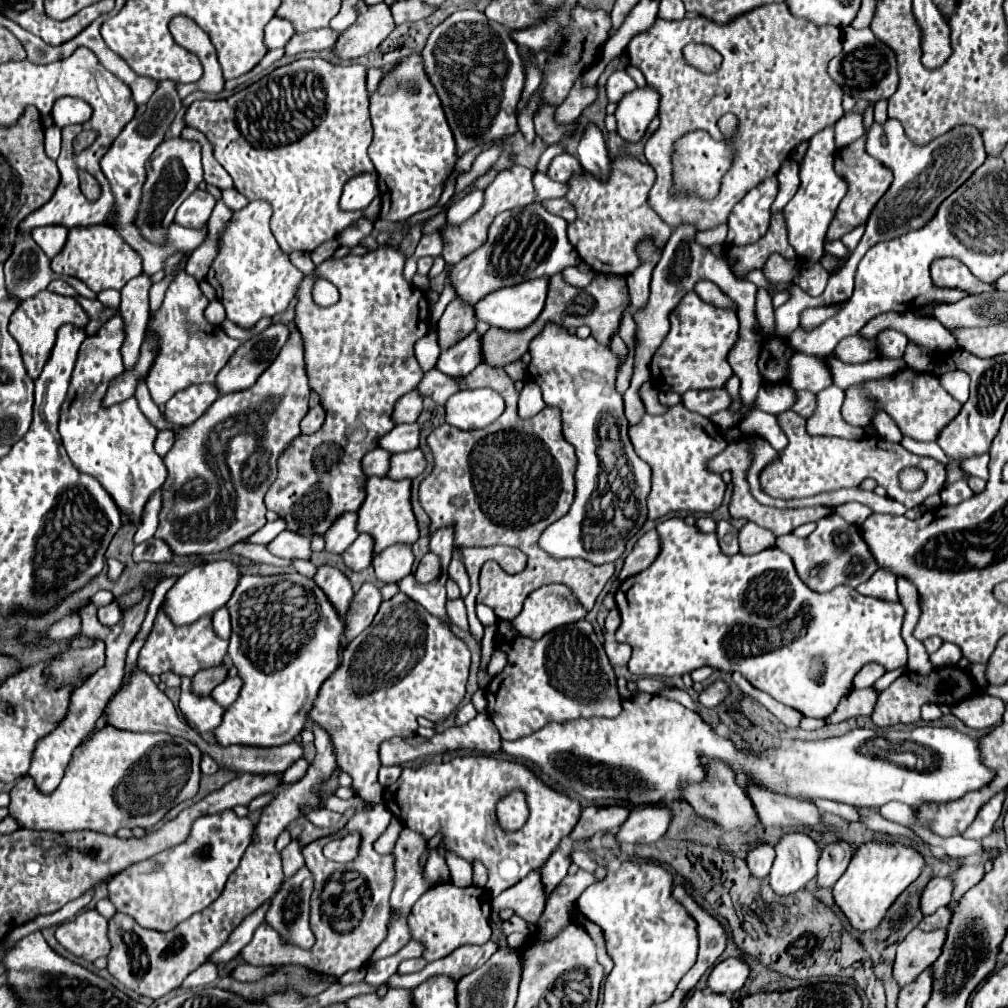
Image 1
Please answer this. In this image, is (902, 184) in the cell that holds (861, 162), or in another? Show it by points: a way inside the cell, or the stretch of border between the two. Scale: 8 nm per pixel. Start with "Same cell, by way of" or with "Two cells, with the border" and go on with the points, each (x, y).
Two cells, with the border (865, 135), (865, 151), (872, 155), (872, 158), (881, 162), (888, 170), (891, 170), (893, 174), (891, 186), (874, 206), (865, 224)

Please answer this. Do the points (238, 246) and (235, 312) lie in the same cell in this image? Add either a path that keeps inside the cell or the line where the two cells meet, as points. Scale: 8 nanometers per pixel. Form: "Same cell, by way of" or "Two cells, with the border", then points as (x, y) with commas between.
Same cell, by way of (238, 270), (242, 288)

